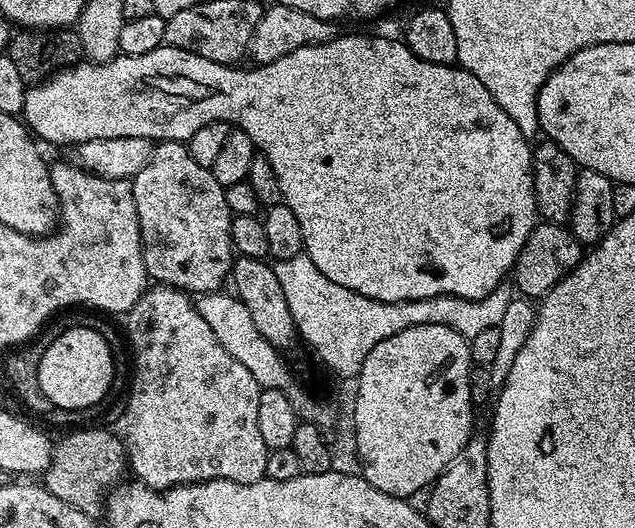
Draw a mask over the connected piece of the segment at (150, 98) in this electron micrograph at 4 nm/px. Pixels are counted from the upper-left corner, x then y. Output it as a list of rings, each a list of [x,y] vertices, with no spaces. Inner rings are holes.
[[[343,33],[336,34],[334,39],[330,39],[324,43],[310,43],[301,49],[293,49],[293,53],[285,53],[285,57],[277,57],[277,61],[269,61],[268,63],[260,63],[252,66],[252,71],[242,71],[241,68],[242,66],[239,65],[228,65],[226,63],[218,63],[217,61],[209,61],[209,57],[197,57],[197,53],[189,53],[185,49],[177,49],[176,47],[168,47],[166,45],[153,49],[153,53],[141,53],[140,55],[125,55],[120,53],[116,55],[115,58],[104,63],[80,61],[76,63],[74,67],[65,67],[62,71],[56,71],[50,79],[45,79],[42,83],[28,86],[25,105],[21,112],[21,119],[29,128],[32,136],[44,144],[47,142],[72,143],[72,145],[78,145],[90,139],[112,139],[113,137],[141,137],[142,139],[152,141],[186,141],[193,137],[193,133],[197,133],[197,129],[201,129],[201,125],[209,125],[210,123],[225,123],[232,128],[249,133],[256,152],[260,155],[267,156],[269,165],[273,165],[273,173],[277,173],[277,181],[281,181],[283,202],[287,204],[289,209],[293,209],[293,214],[297,216],[297,222],[301,225],[301,237],[303,238],[303,249],[306,255],[312,259],[313,264],[317,265],[317,269],[319,269],[325,277],[329,277],[329,280],[335,281],[337,285],[343,285],[345,289],[353,290],[354,293],[375,298],[377,301],[405,302],[407,300],[437,298],[439,295],[455,295],[457,298],[481,299],[487,294],[493,293],[493,291],[514,272],[515,262],[519,259],[521,249],[525,245],[529,233],[533,233],[537,222],[533,165],[531,164],[533,147],[529,140],[523,136],[521,129],[517,129],[517,121],[513,121],[513,117],[509,113],[505,113],[505,109],[501,109],[501,105],[497,105],[497,101],[493,101],[493,93],[489,93],[489,89],[485,89],[485,85],[481,85],[481,81],[477,81],[477,77],[473,77],[473,73],[463,70],[463,68],[458,65],[446,67],[445,65],[437,65],[433,61],[421,61],[421,57],[414,55],[407,47],[406,42],[400,40],[398,43],[397,40],[386,39],[383,35],[343,35]]]

